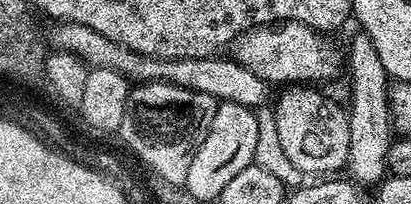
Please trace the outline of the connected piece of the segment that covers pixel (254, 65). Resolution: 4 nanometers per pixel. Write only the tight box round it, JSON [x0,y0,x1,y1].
[232,22,344,84]

